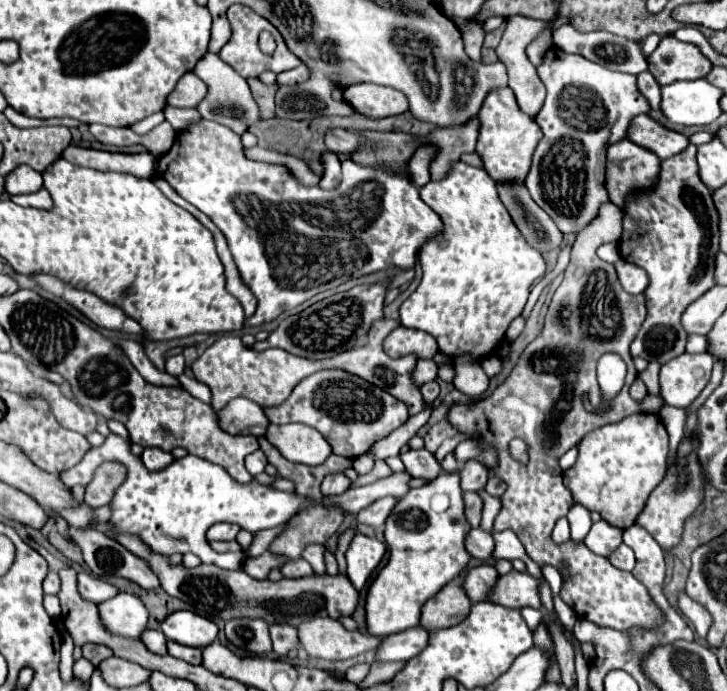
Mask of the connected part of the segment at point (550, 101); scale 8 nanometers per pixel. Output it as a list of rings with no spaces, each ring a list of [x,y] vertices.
[[[549,49],[543,63],[537,67],[541,81],[547,87],[547,99],[537,113],[535,121],[543,131],[543,139],[533,155],[533,167],[527,175],[527,189],[531,197],[549,213],[561,233],[577,233],[599,211],[599,205],[609,201],[605,191],[605,151],[611,143],[625,139],[627,125],[635,115],[647,113],[647,101],[635,89],[635,75],[603,69],[593,61],[579,55],[567,55],[561,49]]]

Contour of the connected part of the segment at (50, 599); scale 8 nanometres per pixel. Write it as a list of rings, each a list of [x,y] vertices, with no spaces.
[[[45,595],[43,597],[43,605],[45,605],[45,611],[49,613],[51,619],[57,619],[61,609],[59,609],[59,599],[55,595]]]

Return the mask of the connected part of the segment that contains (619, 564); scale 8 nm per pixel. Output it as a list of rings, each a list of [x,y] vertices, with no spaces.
[[[619,545],[619,549],[615,549],[615,553],[611,553],[609,561],[617,569],[623,569],[623,571],[631,571],[635,567],[635,555],[627,545]]]

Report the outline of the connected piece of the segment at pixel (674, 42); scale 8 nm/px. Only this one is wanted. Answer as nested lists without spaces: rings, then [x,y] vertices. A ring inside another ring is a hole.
[[[663,37],[647,63],[649,73],[659,85],[701,79],[711,71],[711,63],[707,63],[707,57],[695,45],[683,43],[675,37]]]

